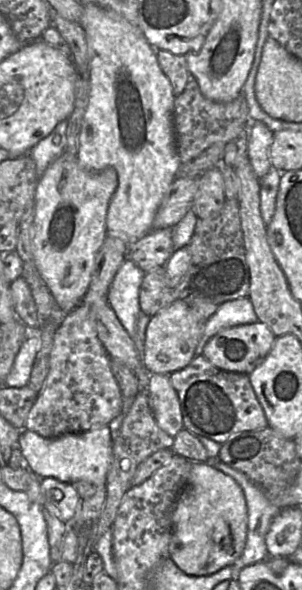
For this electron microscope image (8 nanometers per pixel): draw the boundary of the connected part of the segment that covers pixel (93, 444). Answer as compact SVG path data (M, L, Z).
M104 425L85 432L65 434L56 438L44 438L33 431L21 430L17 448L25 457L27 467L38 478L52 477L71 484L88 481L97 487L106 485L112 461L112 444L109 425Z

